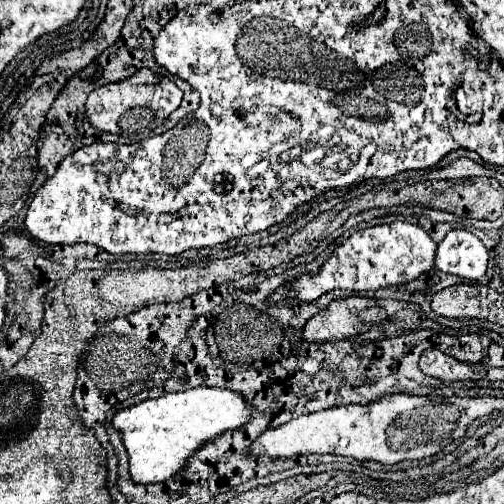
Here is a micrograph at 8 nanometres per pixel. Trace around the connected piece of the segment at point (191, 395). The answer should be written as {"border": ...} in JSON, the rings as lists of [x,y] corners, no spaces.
{"border":[[[195,387],[181,393],[167,393],[159,399],[141,401],[121,409],[113,425],[121,431],[129,453],[129,471],[135,483],[163,483],[183,471],[189,459],[215,437],[239,429],[251,419],[253,405],[237,391],[217,387]]]}

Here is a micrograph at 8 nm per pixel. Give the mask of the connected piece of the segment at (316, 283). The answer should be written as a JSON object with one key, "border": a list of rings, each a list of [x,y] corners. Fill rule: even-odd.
{"border":[[[395,221],[389,225],[375,225],[371,229],[361,229],[333,251],[331,259],[325,261],[325,265],[315,277],[299,275],[291,287],[287,285],[279,287],[269,297],[269,305],[287,301],[289,291],[295,291],[299,301],[315,301],[323,293],[333,291],[333,289],[349,289],[349,291],[373,289],[377,291],[387,285],[409,283],[433,267],[435,249],[437,245],[429,237],[429,233],[423,227],[411,225],[408,222]]]}

